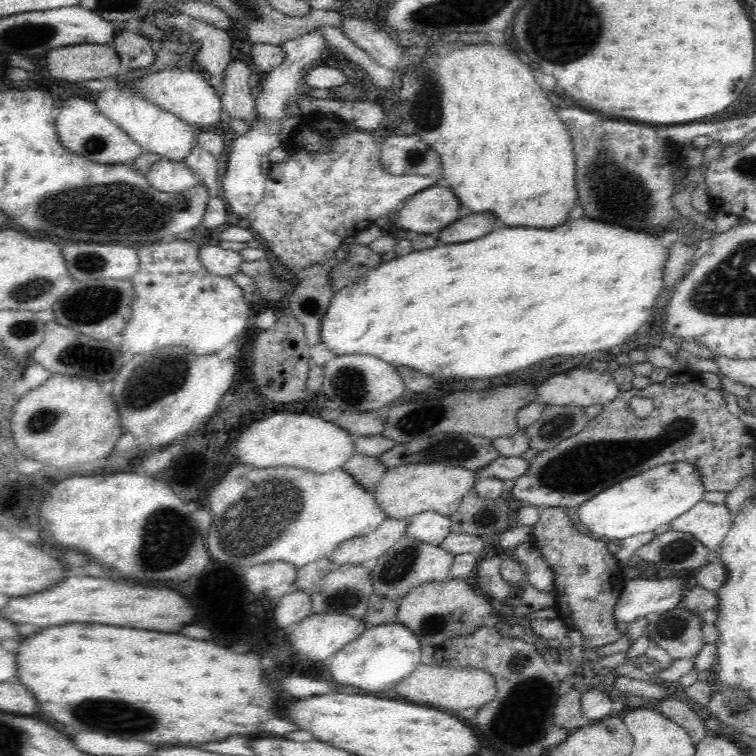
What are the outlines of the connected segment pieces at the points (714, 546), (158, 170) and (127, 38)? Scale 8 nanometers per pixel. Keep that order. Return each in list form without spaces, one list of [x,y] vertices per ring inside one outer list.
[[[701,501],[678,518],[672,519],[670,528],[689,533],[716,554],[732,523],[733,518],[726,504]]]
[[[164,158],[150,167],[145,178],[156,190],[171,194],[201,184],[201,180],[190,172],[184,161],[171,161]]]
[[[119,30],[110,44],[115,48],[122,65],[130,70],[152,65],[156,60],[149,39],[139,33]]]

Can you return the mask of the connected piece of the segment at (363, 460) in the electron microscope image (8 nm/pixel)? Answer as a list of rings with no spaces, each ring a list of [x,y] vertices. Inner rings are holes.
[[[354,454],[343,465],[344,471],[356,479],[356,483],[366,490],[375,490],[382,476],[387,472],[377,456]]]

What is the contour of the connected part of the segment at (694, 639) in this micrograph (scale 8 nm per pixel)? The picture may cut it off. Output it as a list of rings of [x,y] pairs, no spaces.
[[[680,603],[673,610],[650,620],[647,624],[647,637],[654,645],[663,648],[674,659],[693,659],[705,642],[700,615],[688,610]]]

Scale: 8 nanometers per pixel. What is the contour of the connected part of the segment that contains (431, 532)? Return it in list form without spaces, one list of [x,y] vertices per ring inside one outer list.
[[[439,512],[416,514],[410,518],[405,535],[426,544],[439,545],[451,532],[450,519]]]

